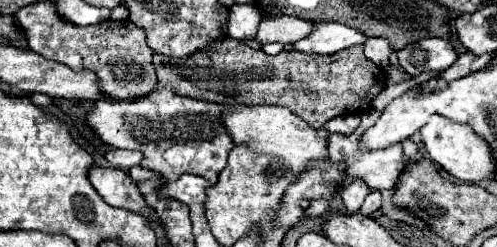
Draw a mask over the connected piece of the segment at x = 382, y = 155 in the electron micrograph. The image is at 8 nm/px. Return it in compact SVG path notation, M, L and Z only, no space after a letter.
M355 131L353 135L349 137L341 137L337 133L329 135L327 141L329 141L329 157L333 161L341 161L345 163L345 177L337 189L337 193L341 193L349 183L361 179L367 183L367 187L371 191L383 191L383 189L393 189L393 185L397 183L397 177L399 177L399 171L401 167L405 165L405 159L403 159L403 151L401 151L401 145L395 143L391 147L385 147L385 149L375 149L375 151L363 151L361 149L361 137L363 133Z

